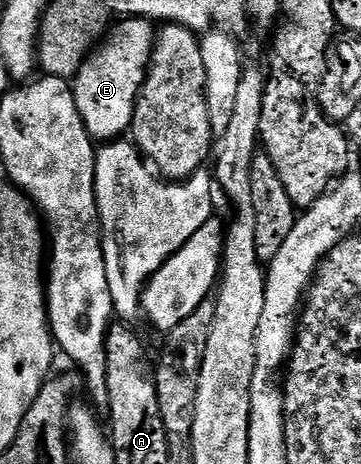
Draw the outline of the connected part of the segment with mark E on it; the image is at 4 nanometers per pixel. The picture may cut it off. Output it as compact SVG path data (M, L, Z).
M140 16L119 20L111 26L101 45L88 56L72 81L75 104L88 134L98 143L113 142L131 128L141 85L148 74L155 47L155 24Z

